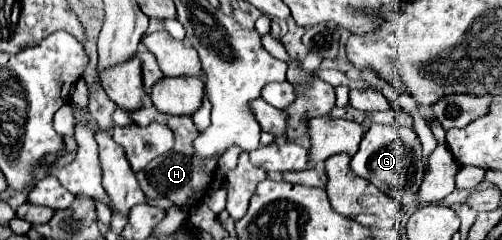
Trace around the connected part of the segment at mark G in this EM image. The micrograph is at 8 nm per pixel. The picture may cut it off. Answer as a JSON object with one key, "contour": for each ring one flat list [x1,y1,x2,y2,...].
{"contour":[[372,123,362,139,358,153,352,157,350,167,354,169,356,175,368,179,370,183,380,187,390,197,412,195,418,191,422,175,424,175,420,139,412,127]]}

